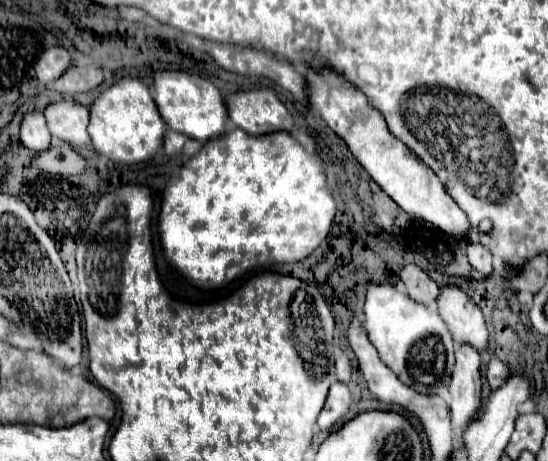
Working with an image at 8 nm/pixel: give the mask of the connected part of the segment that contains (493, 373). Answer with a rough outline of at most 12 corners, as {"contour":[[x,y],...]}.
{"contour":[[492,357],[486,367],[486,379],[498,389],[508,379],[508,367]]}

